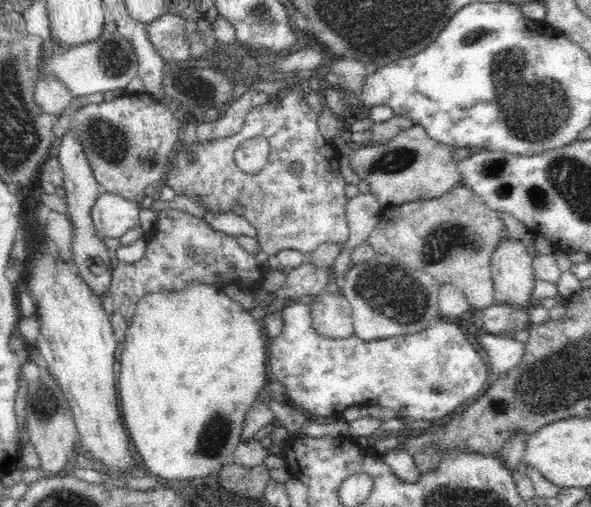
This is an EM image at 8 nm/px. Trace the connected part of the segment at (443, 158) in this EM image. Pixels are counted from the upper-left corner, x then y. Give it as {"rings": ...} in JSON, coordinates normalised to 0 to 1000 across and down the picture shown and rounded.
{"rings":[[[711,247],[680,256],[657,280],[643,284],[621,282],[607,286],[602,294],[592,296],[592,327],[609,355],[619,355],[626,365],[626,379],[640,393],[646,406],[679,404],[680,400],[697,398],[702,394],[724,394],[755,383],[765,375],[766,365],[782,361],[780,337],[773,333],[775,316],[768,312],[765,300],[772,296],[770,288],[753,286],[738,280],[721,262],[721,254]]]}

